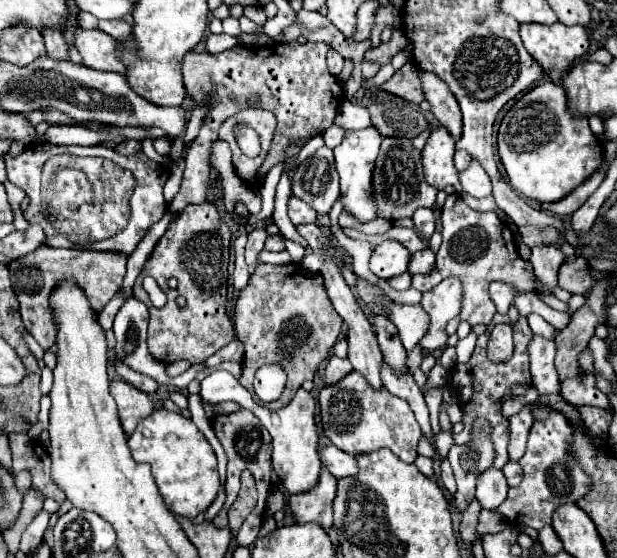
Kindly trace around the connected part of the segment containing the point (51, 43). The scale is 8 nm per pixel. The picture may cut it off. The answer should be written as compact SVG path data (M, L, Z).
M44 29L42 37L44 37L44 43L46 43L46 51L48 51L48 55L52 59L62 59L62 61L70 59L68 57L68 45L66 45L66 41L64 41L64 37L62 37L60 31L56 31L56 29Z

